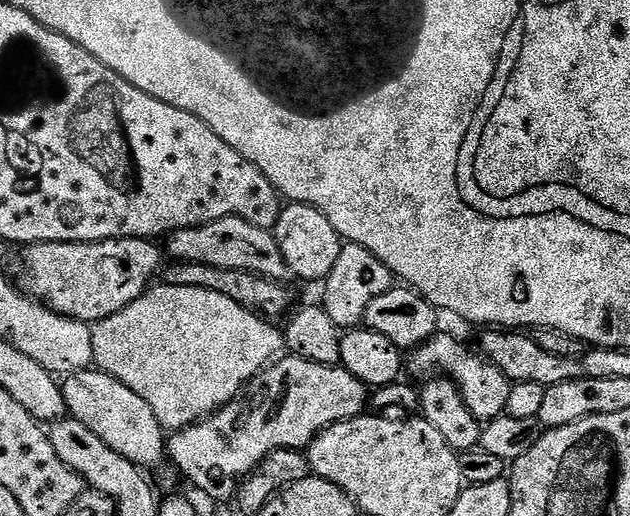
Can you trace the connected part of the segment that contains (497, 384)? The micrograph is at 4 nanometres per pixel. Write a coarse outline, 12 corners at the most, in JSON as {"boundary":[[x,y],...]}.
{"boundary":[[438,334],[407,372],[453,381],[482,422],[505,415],[511,381],[480,351]]}

